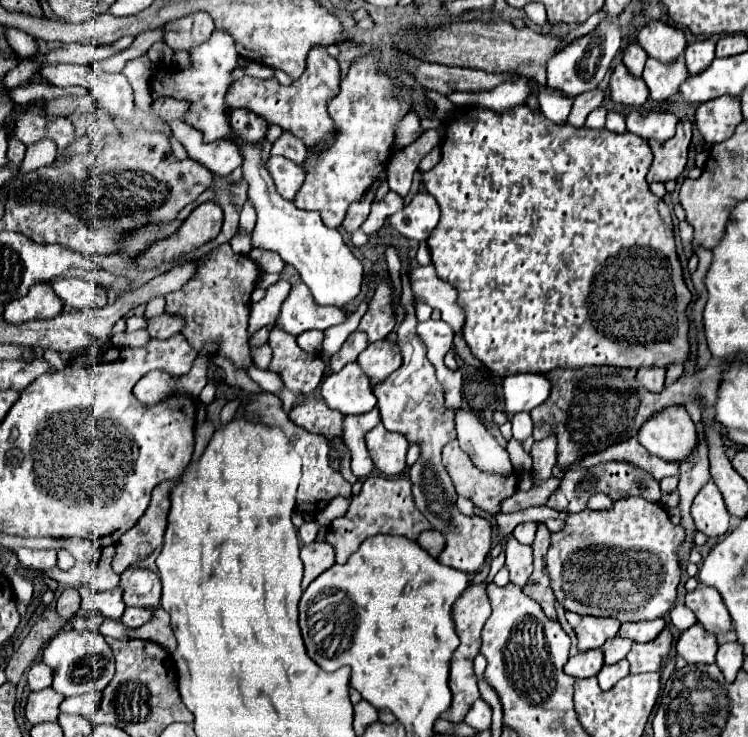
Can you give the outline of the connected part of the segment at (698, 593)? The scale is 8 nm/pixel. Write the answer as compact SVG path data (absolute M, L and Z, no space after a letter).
M698 585L692 593L686 593L686 605L694 611L698 623L708 633L728 633L732 629L732 617L714 587Z

